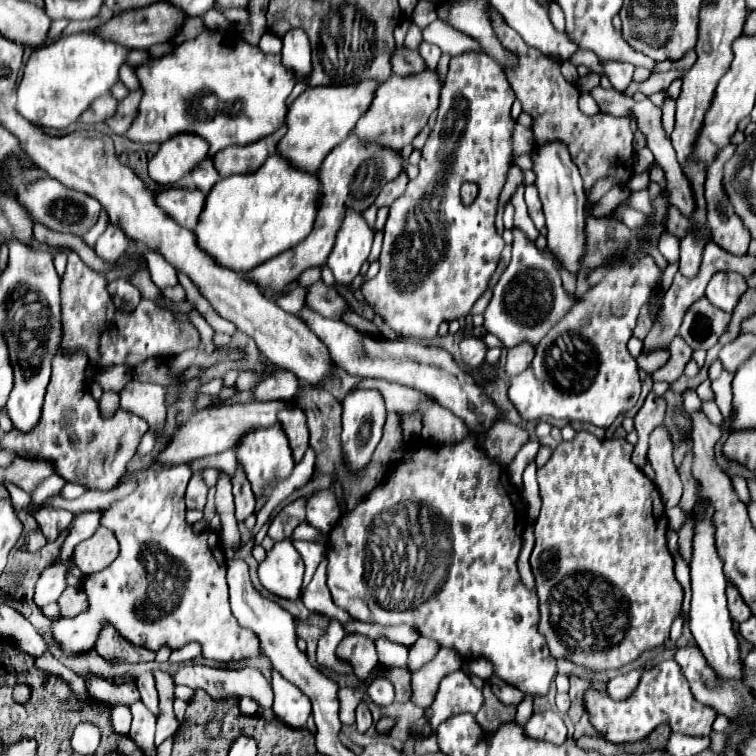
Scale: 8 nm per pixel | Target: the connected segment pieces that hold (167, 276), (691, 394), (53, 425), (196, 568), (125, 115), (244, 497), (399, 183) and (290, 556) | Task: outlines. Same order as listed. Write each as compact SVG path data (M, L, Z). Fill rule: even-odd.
M145 249L143 257L145 257L147 265L149 265L151 279L159 289L163 289L167 285L177 285L177 271L175 271L175 267L171 263L167 263L163 259L163 255L159 255L155 249Z
M687 389L687 391L685 391L683 409L687 409L687 413L691 413L691 411L695 411L695 409L699 409L699 407L701 407L701 399L699 399L699 395L695 393L695 389Z
M59 353L55 363L53 363L51 383L47 387L47 395L45 395L45 403L43 403L43 411L41 411L41 419L39 419L37 427L33 427L27 433L11 429L1 439L1 447L15 451L19 457L49 459L49 461L55 463L57 475L61 475L69 483L81 483L81 485L87 485L89 489L105 491L105 489L113 489L117 485L117 481L125 475L127 463L135 455L135 449L139 447L141 437L147 433L147 425L135 413L129 413L129 411L123 411L123 409L119 409L111 419L103 419L99 415L97 401L91 397L89 387L85 385L85 377L83 377L85 367L87 367L87 355L79 353L79 355L73 355L73 357L63 357Z
M173 465L173 469L165 471L141 471L129 479L137 479L139 487L121 501L111 503L103 513L103 527L111 529L121 545L119 557L101 573L89 575L85 583L85 591L89 595L89 611L81 613L73 619L63 617L55 623L53 635L65 651L87 651L95 647L97 633L103 621L115 625L115 629L135 645L143 645L147 649L159 649L161 645L169 645L171 649L183 647L189 641L197 641L203 647L205 659L215 661L241 661L249 657L265 659L259 639L253 631L243 629L231 613L229 607L229 587L225 581L225 553L221 549L219 535L207 529L203 533L193 533L191 525L185 521L185 491L187 481L191 479L191 469L187 465Z
M137 89L137 91L131 91L123 101L119 101L117 113L111 119L107 119L107 125L113 133L123 135L125 131L129 131L133 119L137 117L141 97L143 97L143 89Z
M237 463L237 473L231 479L233 483L233 497L235 497L235 515L237 521L245 521L247 515L255 511L255 495L251 491L251 483L247 481L241 463Z
M403 169L397 179L389 181L389 183L381 189L381 193L379 193L377 199L375 199L375 205L377 205L377 207L391 205L399 195L403 195L403 191L405 191L405 187L407 187L407 181L409 181L409 177L405 175L405 169Z
M291 539L279 541L267 551L263 563L259 563L261 585L277 597L297 599L303 583L303 559L295 551Z

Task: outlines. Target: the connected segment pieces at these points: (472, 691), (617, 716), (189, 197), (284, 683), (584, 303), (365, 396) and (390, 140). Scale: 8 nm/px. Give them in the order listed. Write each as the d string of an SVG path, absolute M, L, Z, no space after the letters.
M453 671L443 677L435 701L427 715L431 717L431 727L435 729L443 719L459 713L477 713L485 703L483 689L475 687L463 671Z
M673 659L661 661L651 669L645 669L641 675L639 687L625 701L613 701L607 693L589 691L585 697L585 707L591 713L591 723L595 725L599 735L613 743L645 739L661 723L669 723L673 733L705 737L711 733L711 725L717 715L715 709L699 703L693 697L681 667Z
M161 189L155 193L155 203L171 215L181 227L193 229L197 223L197 217L203 209L205 195L201 191L191 191L191 189Z
M271 667L273 675L273 693L275 693L275 703L273 703L273 713L283 719L289 727L291 725L303 725L307 723L307 717L311 713L311 703L309 697L291 681L281 679L281 673Z
M651 257L641 259L635 267L619 267L619 271L611 271L603 283L589 289L579 297L579 303L565 315L535 347L535 359L511 381L509 399L519 411L519 415L527 421L537 419L569 419L593 423L597 427L609 427L619 413L631 409L641 393L641 381L637 373L637 361L627 351L627 341L633 335L637 315L643 305L647 305L651 291L655 291L655 283L661 279L661 269L655 265Z
M353 389L347 393L347 397L343 399L343 431L341 431L341 443L343 443L343 451L345 451L345 459L349 463L349 467L353 471L361 471L379 439L381 439L381 431L387 419L387 409L385 409L385 399L377 389Z
M427 69L423 75L409 75L399 77L391 75L387 83L381 83L375 91L375 97L369 109L359 117L353 133L361 143L381 143L381 147L401 149L413 141L413 137L427 125L429 115L439 105L439 79L437 73Z

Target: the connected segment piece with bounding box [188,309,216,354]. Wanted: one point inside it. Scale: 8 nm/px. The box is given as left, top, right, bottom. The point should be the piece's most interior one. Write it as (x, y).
(206, 332)

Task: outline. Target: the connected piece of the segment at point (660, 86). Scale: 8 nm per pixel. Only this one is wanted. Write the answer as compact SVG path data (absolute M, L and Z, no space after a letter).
M669 71L669 73L661 73L661 75L651 75L645 83L639 83L639 87L635 87L635 83L631 83L631 87L627 87L625 91L629 91L629 95L633 95L637 91L641 91L645 95L653 95L653 93L663 91L665 87L669 87L671 81L679 79L679 77L683 77L681 71Z

